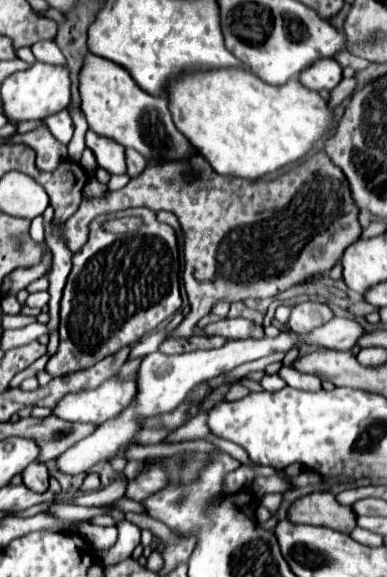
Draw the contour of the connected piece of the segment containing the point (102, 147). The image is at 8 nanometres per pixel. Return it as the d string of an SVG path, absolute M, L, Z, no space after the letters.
M92 130L86 132L86 146L94 152L98 166L108 170L110 174L126 174L126 150L116 144L114 140L108 140L104 136L96 136Z

